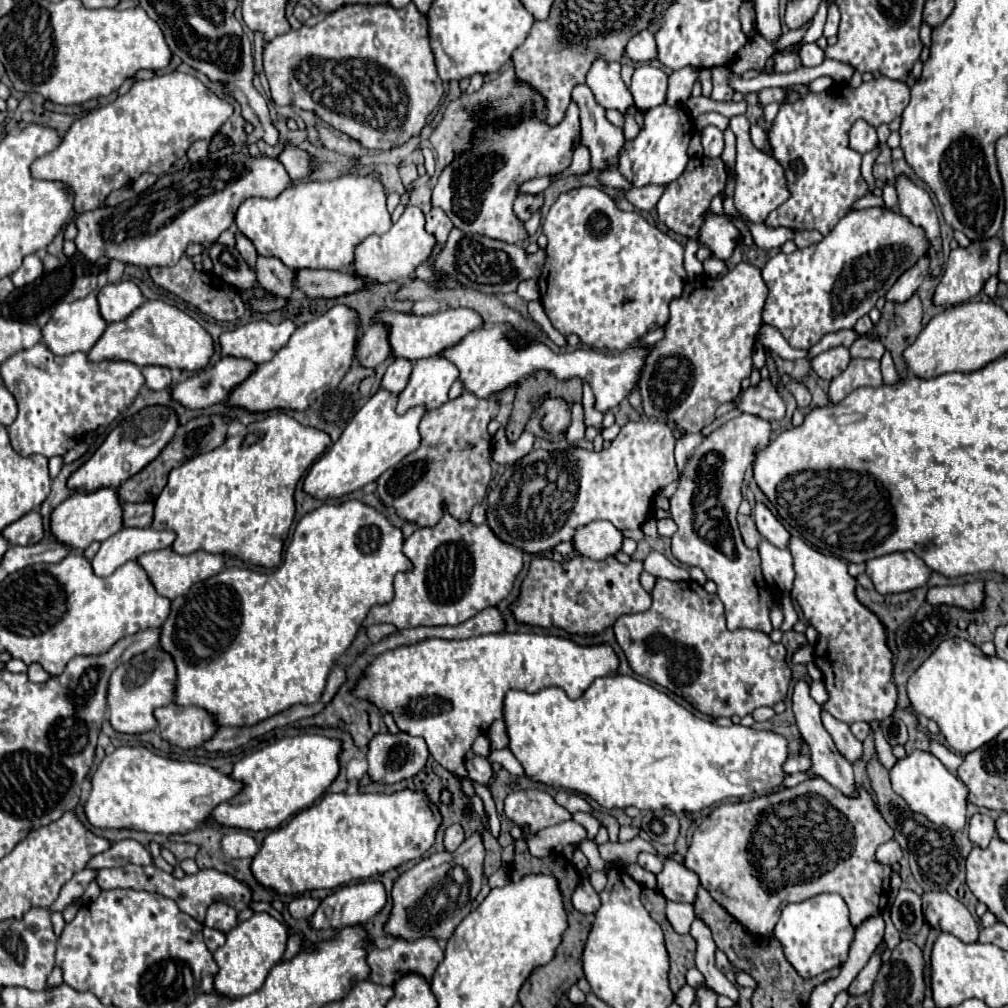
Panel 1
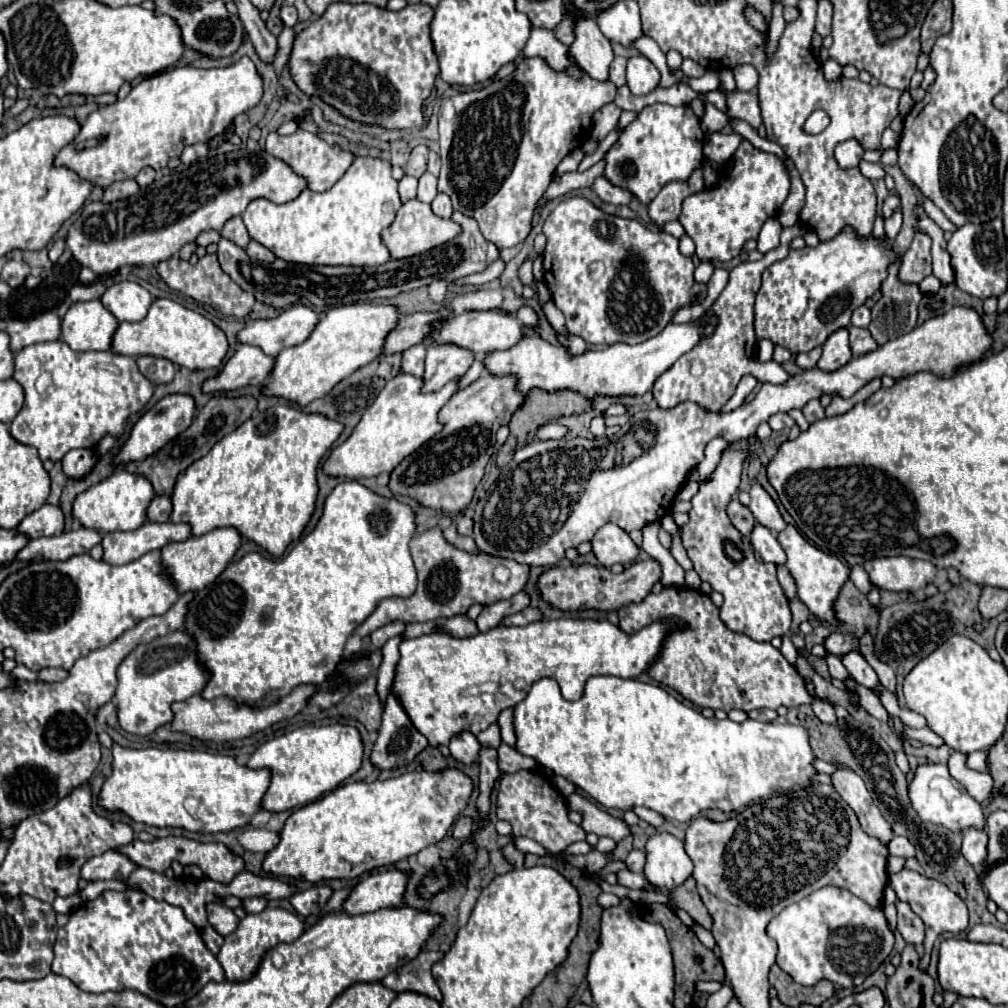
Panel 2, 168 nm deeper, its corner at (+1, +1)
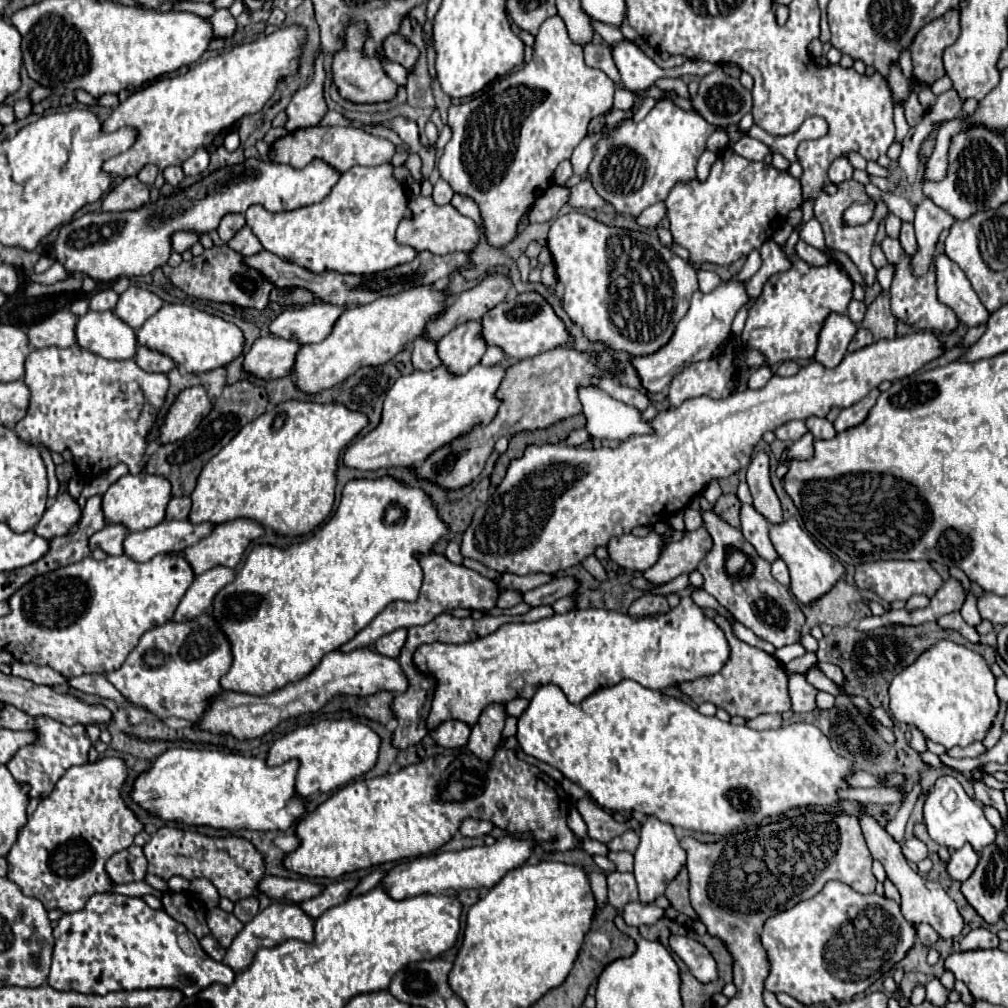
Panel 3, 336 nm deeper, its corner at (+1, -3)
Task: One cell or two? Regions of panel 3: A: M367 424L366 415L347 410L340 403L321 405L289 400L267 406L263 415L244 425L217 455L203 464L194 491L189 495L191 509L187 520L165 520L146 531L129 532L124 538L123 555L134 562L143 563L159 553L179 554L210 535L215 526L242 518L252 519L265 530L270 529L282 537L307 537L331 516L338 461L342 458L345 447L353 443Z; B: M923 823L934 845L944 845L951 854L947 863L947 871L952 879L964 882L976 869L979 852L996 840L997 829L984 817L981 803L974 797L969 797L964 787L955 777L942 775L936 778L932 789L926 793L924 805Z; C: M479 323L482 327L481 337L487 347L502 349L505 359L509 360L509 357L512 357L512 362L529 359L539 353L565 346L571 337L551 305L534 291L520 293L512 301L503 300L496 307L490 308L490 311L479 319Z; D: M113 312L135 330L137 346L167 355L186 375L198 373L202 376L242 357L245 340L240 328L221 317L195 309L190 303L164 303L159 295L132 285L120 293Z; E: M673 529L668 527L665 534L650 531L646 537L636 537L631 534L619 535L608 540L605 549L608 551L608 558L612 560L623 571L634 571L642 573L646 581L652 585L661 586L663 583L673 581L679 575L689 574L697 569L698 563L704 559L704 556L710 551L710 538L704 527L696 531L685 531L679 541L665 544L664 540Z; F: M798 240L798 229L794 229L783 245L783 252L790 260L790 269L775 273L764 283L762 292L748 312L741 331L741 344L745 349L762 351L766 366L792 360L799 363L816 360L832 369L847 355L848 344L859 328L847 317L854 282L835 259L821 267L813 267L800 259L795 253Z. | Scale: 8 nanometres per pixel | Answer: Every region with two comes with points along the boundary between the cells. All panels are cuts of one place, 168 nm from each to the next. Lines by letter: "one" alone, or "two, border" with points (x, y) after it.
A: two, border (187, 520), (195, 523), (206, 521), (214, 526)
B: two, border (949, 851), (968, 842), (978, 852)
C: one
D: two, border (164, 303), (150, 316), (135, 330)
E: two, border (665, 544), (657, 559), (642, 573)
F: two, border (846, 314), (832, 313), (825, 320), (819, 331), (813, 359)

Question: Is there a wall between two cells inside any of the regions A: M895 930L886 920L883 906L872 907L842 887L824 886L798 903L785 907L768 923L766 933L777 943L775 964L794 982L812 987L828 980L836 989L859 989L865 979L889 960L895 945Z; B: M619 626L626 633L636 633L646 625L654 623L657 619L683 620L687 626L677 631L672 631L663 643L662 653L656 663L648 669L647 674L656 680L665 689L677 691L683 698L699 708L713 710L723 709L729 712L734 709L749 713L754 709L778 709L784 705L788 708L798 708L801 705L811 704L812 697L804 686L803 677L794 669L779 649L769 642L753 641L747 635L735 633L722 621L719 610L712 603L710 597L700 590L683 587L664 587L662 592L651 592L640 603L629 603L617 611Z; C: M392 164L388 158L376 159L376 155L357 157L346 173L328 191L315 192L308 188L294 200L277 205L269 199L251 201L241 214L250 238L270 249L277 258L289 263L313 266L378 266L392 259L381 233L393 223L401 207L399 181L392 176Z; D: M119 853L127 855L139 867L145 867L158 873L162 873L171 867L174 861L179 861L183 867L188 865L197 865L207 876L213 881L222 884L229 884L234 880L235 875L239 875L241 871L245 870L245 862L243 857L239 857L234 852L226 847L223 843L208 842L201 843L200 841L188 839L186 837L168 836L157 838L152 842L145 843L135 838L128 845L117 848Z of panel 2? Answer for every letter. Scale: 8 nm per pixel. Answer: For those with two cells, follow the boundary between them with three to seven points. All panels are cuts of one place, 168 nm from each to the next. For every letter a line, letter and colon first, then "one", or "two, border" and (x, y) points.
A: one
B: one
C: one
D: one

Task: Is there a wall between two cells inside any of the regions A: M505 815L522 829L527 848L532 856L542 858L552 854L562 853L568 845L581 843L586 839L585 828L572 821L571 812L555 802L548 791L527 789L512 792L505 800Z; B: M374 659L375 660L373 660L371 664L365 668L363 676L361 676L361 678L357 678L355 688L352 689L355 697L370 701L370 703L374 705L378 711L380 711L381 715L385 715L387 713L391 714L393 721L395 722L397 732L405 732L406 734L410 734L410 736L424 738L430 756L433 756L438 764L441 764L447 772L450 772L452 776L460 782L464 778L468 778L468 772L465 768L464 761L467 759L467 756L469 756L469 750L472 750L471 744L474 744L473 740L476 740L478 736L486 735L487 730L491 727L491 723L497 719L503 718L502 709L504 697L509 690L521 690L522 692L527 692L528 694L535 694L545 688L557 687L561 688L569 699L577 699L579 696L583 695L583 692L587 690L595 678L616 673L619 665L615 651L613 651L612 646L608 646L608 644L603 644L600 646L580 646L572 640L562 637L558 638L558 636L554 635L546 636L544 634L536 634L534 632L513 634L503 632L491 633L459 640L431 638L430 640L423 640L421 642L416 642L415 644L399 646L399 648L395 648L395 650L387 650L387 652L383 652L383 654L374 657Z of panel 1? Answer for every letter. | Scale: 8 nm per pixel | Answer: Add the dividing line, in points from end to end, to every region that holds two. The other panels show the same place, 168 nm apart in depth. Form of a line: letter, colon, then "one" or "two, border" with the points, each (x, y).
A: two, border (571, 821), (565, 820), (553, 826), (543, 827), (525, 839)
B: one

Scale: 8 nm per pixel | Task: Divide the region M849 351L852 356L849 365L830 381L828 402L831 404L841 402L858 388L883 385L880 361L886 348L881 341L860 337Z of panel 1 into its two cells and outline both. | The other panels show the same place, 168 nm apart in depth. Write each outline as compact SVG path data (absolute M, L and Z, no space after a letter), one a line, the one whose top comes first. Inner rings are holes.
M860 337L849 347L852 358L875 359L881 361L883 353L886 352L885 346L880 340L870 340L866 337Z
M852 358L844 372L830 381L828 402L837 404L848 394L861 387L883 385L880 361L875 359Z

